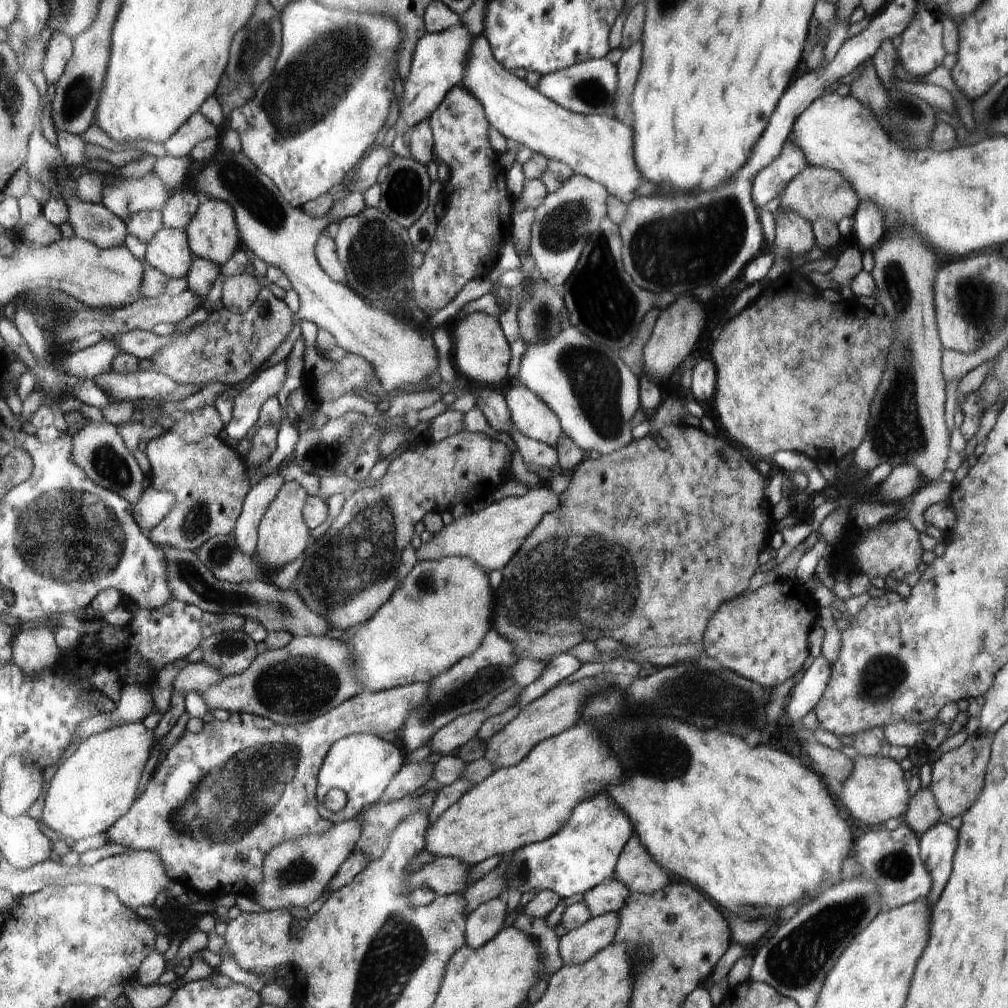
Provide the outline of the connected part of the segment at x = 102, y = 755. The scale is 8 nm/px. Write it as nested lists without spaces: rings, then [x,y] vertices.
[[[143,721],[118,724],[75,743],[48,784],[40,820],[70,843],[102,835],[136,802],[138,782],[155,745],[155,732]]]

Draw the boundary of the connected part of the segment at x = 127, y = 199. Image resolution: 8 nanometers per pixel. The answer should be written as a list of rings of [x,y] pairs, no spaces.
[[[152,172],[140,179],[113,177],[115,182],[105,187],[102,204],[126,224],[142,211],[161,211],[171,195]]]

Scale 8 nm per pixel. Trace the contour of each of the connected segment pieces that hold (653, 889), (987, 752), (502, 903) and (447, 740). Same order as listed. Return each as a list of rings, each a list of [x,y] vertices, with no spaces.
[[[634,833],[622,852],[614,878],[623,882],[630,892],[654,894],[674,879],[659,865]]]
[[[994,733],[968,735],[966,741],[955,749],[941,755],[933,762],[931,782],[928,785],[934,793],[941,814],[954,817],[965,813],[980,796],[983,789],[987,764],[991,755]]]
[[[496,897],[477,906],[468,914],[466,945],[472,948],[489,943],[503,929],[506,917],[506,899],[504,898]]]
[[[485,709],[470,711],[456,717],[444,728],[434,733],[432,740],[430,740],[433,746],[432,752],[448,755],[454,748],[466,744],[469,740],[476,737],[478,729],[489,717],[486,716]]]

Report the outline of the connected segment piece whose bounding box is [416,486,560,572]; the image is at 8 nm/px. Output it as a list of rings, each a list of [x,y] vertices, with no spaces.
[[[544,486],[529,487],[528,492],[521,497],[484,502],[472,508],[468,515],[454,519],[448,526],[444,525],[439,533],[433,535],[430,543],[421,544],[416,550],[417,558],[420,561],[435,561],[447,556],[461,556],[473,558],[487,571],[501,570],[518,554],[546,514],[559,508],[559,502],[559,495]]]

